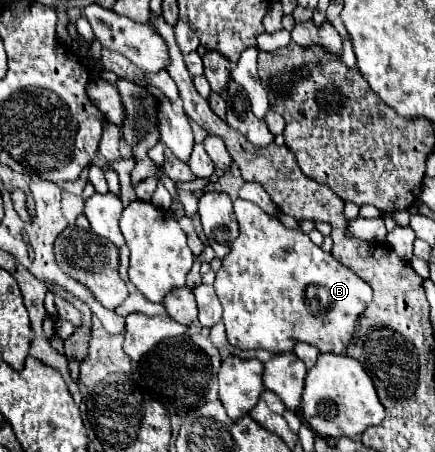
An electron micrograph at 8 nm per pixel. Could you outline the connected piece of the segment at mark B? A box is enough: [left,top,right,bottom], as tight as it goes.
[214,198,372,354]

